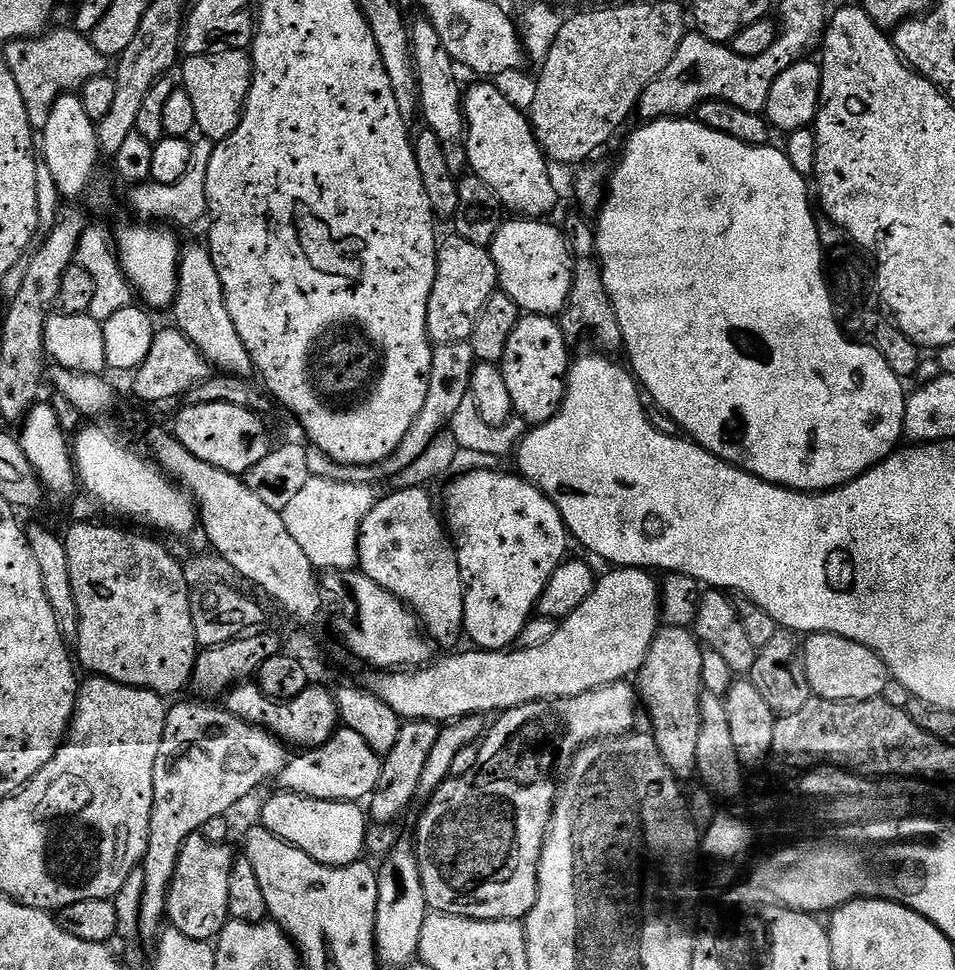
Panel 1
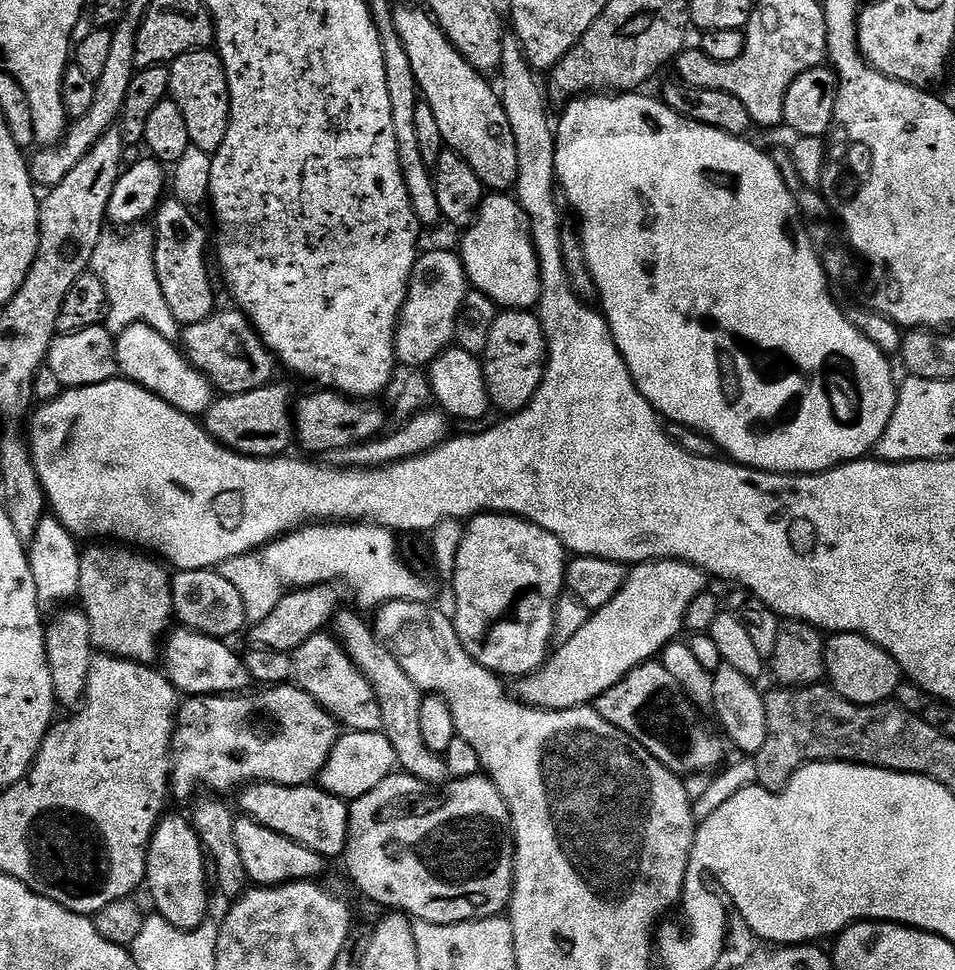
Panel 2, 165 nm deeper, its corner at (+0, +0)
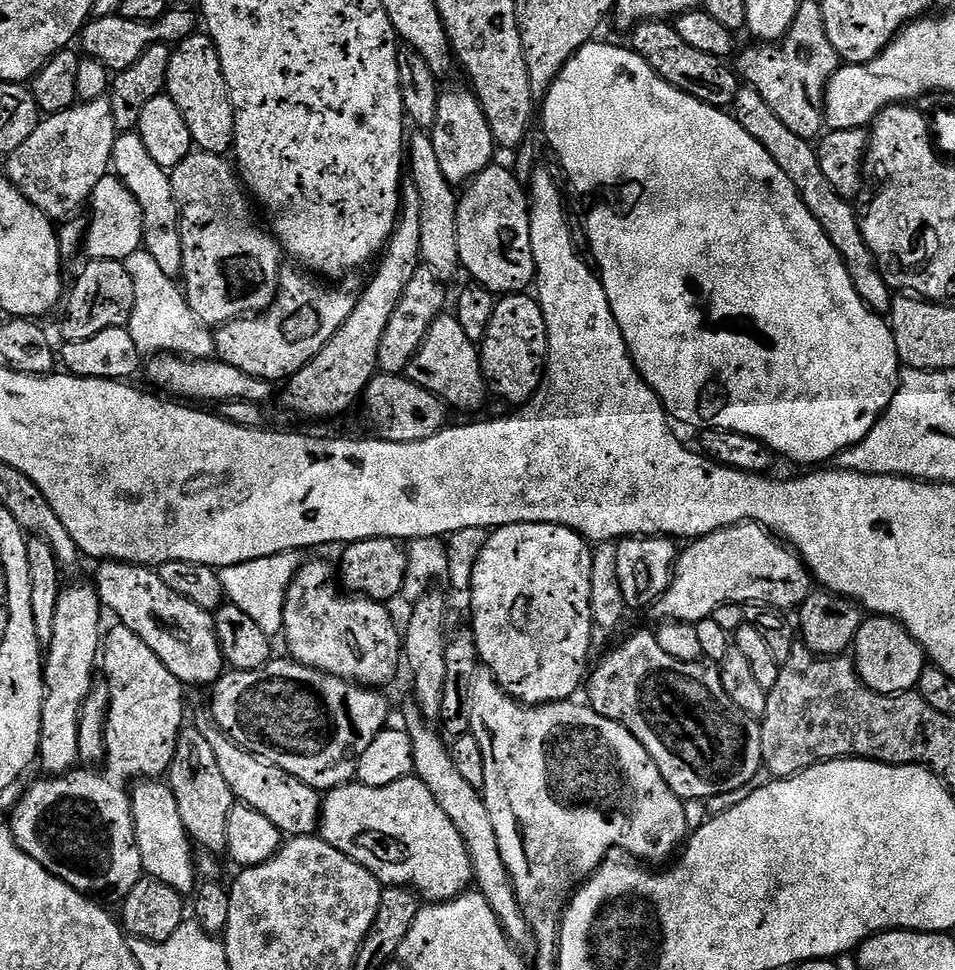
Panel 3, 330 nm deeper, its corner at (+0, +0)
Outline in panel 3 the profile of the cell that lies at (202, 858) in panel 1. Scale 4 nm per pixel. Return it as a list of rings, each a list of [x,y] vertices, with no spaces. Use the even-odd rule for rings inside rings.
[[[144,778],[131,785],[130,795],[136,849],[142,858],[145,873],[151,879],[166,882],[166,886],[178,890],[181,896],[191,897],[198,887],[196,860],[192,857],[194,845],[188,837],[186,826],[182,826],[182,814],[178,810],[174,790],[163,779]]]

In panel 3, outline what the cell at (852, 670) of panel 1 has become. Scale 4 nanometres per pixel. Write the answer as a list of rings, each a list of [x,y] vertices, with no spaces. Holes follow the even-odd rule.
[[[875,614],[865,618],[858,630],[854,659],[860,681],[883,696],[913,691],[919,685],[922,670],[926,667],[926,657],[919,642],[898,621]]]

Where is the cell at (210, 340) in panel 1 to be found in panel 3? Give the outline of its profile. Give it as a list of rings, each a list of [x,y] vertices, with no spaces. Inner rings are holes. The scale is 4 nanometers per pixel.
[[[121,132],[114,142],[111,171],[124,183],[126,190],[138,198],[144,219],[144,242],[142,248],[158,262],[163,273],[176,278],[182,273],[182,234],[180,233],[180,211],[174,198],[169,169],[158,166],[150,158],[140,133]]]

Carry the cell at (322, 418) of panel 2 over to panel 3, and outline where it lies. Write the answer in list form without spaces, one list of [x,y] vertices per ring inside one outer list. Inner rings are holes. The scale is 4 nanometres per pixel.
[[[377,374],[368,384],[362,397],[362,409],[368,415],[368,424],[373,428],[375,435],[381,440],[390,442],[422,442],[422,438],[434,438],[449,423],[448,415],[450,409],[444,401],[439,400],[430,390],[418,386],[414,381],[408,379],[407,375],[386,376]]]

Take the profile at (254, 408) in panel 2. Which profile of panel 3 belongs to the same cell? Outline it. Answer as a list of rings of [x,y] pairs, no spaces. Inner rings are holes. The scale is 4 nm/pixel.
[[[408,182],[402,188],[400,216],[375,265],[376,273],[369,278],[364,293],[359,293],[354,314],[342,322],[342,330],[322,346],[318,355],[283,385],[284,404],[294,415],[308,420],[332,420],[361,403],[368,384],[378,374],[382,334],[390,318],[394,318],[394,310],[398,310],[406,286],[410,286],[422,266],[421,254],[422,202],[418,202],[416,187]]]

